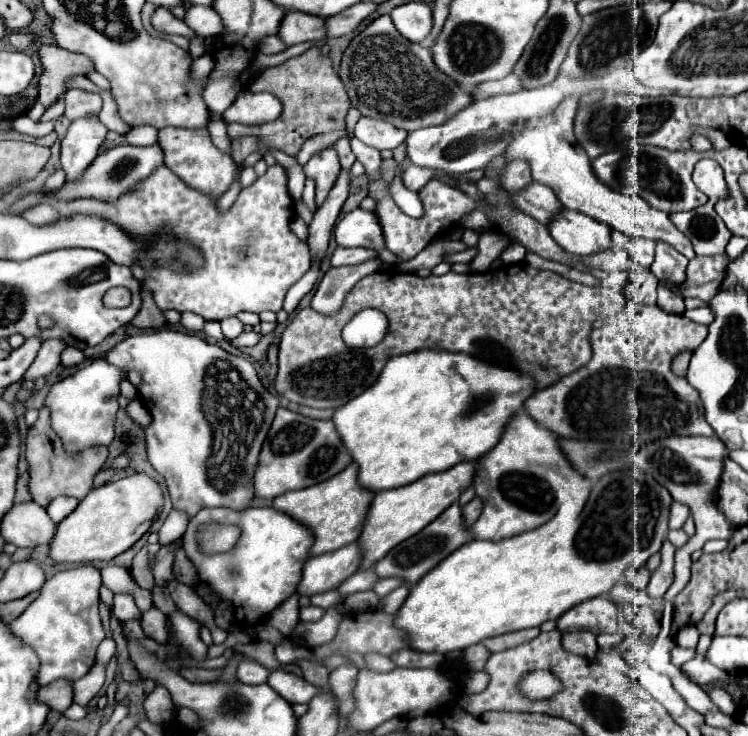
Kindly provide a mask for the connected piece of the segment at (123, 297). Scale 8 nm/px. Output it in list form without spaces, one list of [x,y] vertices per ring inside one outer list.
[[[124,287],[111,288],[103,297],[103,303],[110,308],[123,308],[130,304],[130,291]]]

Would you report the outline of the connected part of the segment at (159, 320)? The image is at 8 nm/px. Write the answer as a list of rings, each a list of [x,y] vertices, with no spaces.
[[[142,290],[142,308],[136,314],[136,318],[132,320],[132,326],[136,328],[162,328],[166,326],[166,318],[162,314],[162,310],[156,306],[156,302],[152,300],[152,292],[150,290]]]

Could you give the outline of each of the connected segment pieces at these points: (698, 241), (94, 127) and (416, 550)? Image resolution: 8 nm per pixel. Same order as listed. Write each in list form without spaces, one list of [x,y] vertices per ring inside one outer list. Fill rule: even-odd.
[[[706,202],[704,206],[688,212],[678,212],[670,216],[674,226],[688,236],[698,256],[714,256],[724,252],[732,232],[728,232],[726,224],[714,210],[714,202]]]
[[[92,116],[92,120],[74,120],[68,128],[68,134],[66,138],[62,140],[62,170],[66,172],[66,182],[78,182],[84,174],[84,170],[92,164],[92,160],[98,156],[98,148],[100,144],[104,142],[106,138],[106,126],[96,118]]]
[[[452,504],[450,508],[446,508],[434,522],[430,522],[422,532],[418,532],[416,536],[400,542],[398,546],[394,546],[382,560],[378,560],[372,568],[376,574],[380,574],[382,578],[390,578],[390,576],[402,576],[408,580],[408,584],[416,584],[426,572],[430,572],[440,560],[444,560],[446,556],[450,556],[456,548],[460,548],[462,544],[466,544],[468,540],[472,540],[470,532],[464,530],[462,526],[462,512],[458,504]]]

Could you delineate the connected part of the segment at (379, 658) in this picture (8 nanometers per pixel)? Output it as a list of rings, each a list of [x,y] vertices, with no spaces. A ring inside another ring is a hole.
[[[368,654],[364,660],[366,660],[366,666],[374,672],[390,672],[396,668],[396,664],[388,656],[382,656],[382,654]]]

